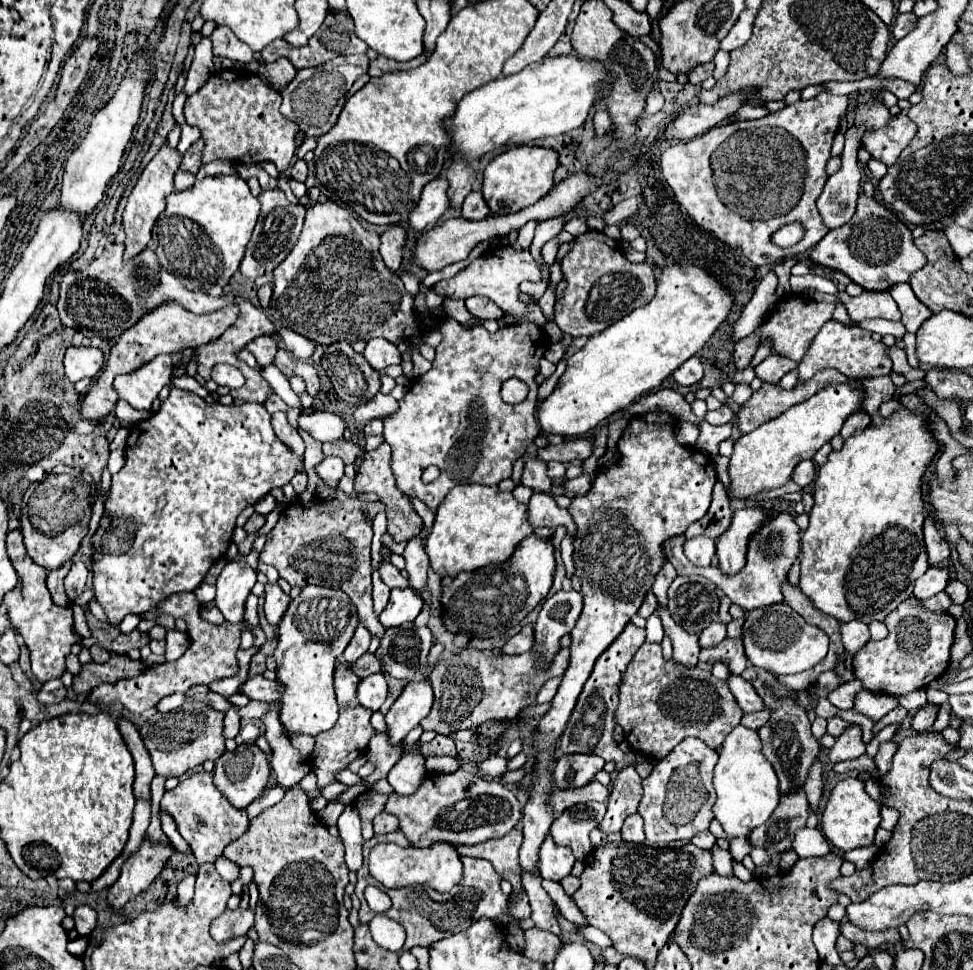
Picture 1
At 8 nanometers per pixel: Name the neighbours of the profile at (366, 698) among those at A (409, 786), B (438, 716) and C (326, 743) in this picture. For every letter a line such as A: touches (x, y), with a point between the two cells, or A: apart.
A: apart
B: apart
C: touches (358, 699)

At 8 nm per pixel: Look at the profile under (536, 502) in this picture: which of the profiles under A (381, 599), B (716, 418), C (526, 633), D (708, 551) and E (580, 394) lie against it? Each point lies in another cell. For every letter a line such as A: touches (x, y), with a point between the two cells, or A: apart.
A: apart
B: apart
C: apart
D: apart
E: apart

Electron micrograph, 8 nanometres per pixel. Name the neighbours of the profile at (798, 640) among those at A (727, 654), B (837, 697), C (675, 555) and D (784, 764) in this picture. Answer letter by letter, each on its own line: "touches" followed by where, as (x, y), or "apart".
A: touches (744, 650)
B: apart
C: touches (765, 606)
D: touches (762, 668)

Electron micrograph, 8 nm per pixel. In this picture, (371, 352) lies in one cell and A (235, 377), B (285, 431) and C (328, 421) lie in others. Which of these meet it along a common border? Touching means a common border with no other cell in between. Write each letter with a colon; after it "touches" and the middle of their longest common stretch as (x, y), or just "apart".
A: apart
B: apart
C: apart

